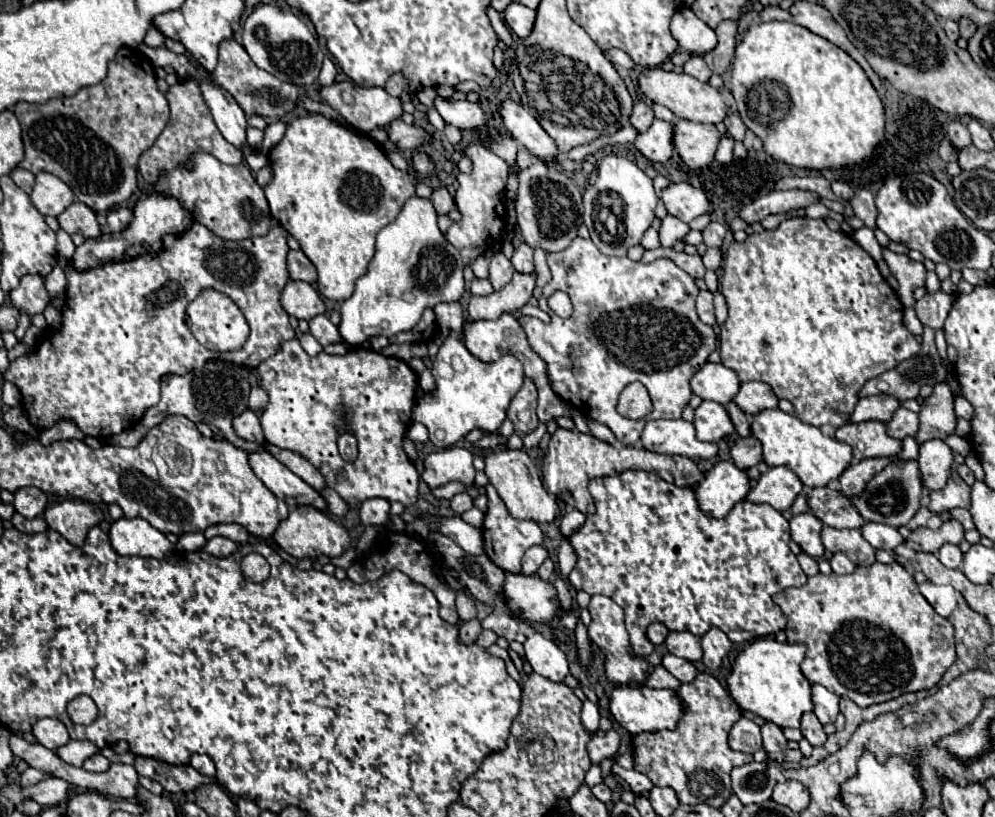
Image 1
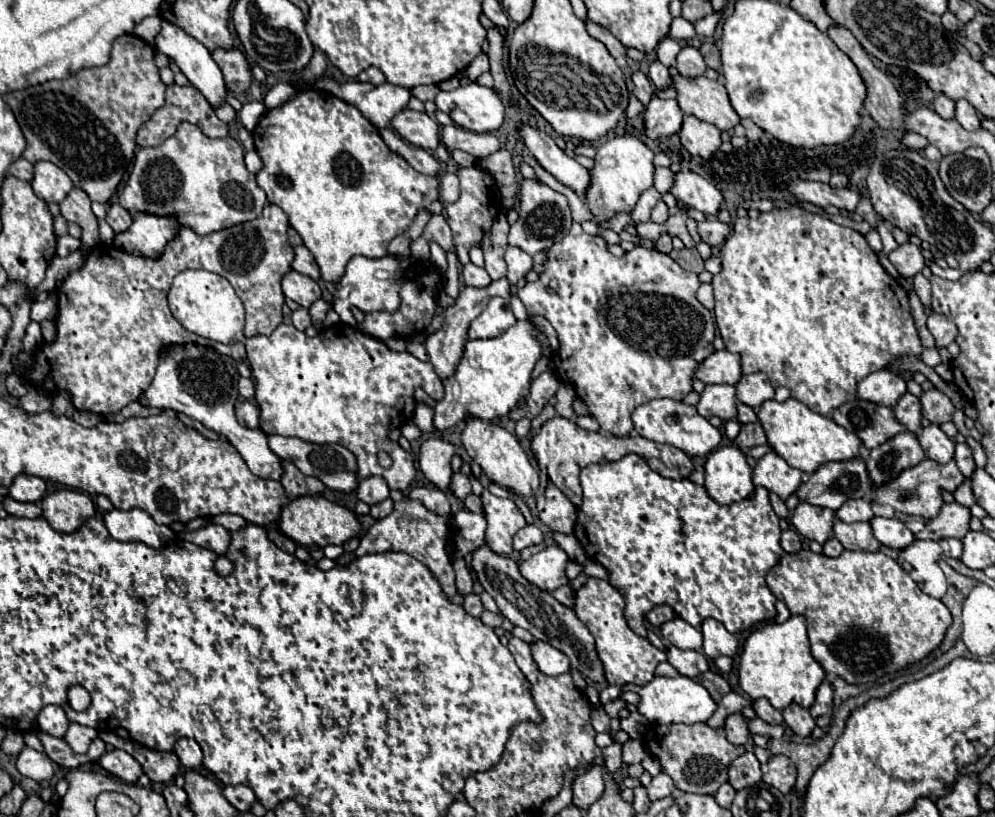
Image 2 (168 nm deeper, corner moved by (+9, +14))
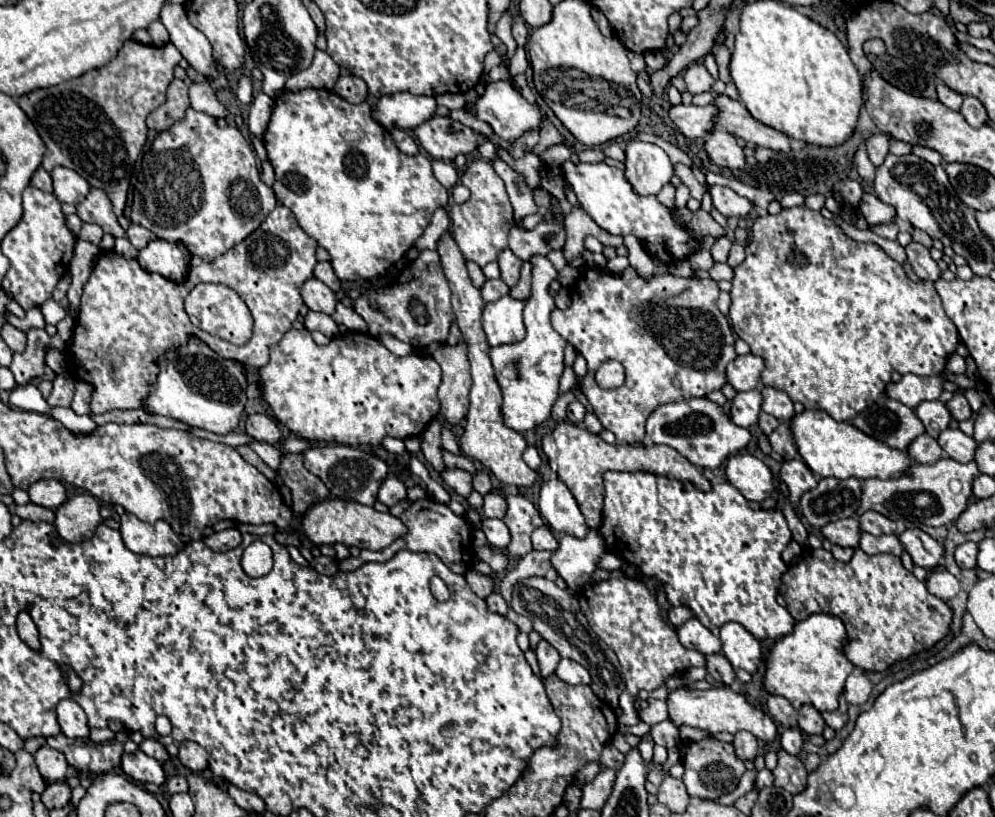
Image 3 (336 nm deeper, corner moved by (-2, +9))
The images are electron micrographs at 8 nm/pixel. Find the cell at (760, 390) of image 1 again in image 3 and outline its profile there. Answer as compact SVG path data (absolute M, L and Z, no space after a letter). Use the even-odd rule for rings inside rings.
M772 386L762 388L762 410L778 420L790 420L794 416L794 406L788 394Z

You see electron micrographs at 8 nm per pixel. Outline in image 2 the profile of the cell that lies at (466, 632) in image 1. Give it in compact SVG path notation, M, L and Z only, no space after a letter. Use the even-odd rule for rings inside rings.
M469 593L469 595L465 597L463 607L465 607L465 611L467 611L469 615L473 615L473 617L479 617L479 615L483 613L483 603L481 603L481 597L479 597L479 595L475 595L475 593Z

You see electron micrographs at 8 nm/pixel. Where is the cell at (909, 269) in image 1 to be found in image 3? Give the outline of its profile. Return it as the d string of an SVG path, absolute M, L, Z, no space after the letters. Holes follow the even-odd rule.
M910 242L906 246L906 254L908 254L908 262L910 262L910 266L912 266L912 270L914 270L914 274L918 278L930 280L930 282L940 278L940 268L932 260L932 256L930 256L926 246L922 246L918 242Z

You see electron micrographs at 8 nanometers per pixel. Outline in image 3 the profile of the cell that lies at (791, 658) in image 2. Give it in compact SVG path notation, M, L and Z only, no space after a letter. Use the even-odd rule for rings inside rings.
M812 614L806 620L800 620L794 624L794 632L780 638L766 660L766 674L764 674L764 688L770 694L784 696L794 708L800 708L802 704L812 704L818 712L836 710L838 708L838 694L844 690L844 682L854 670L854 666L846 660L842 654L842 644L846 642L846 628L840 618L828 616L828 614Z

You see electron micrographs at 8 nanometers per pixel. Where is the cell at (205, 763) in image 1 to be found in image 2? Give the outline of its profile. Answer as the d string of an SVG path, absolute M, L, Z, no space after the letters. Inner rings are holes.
M187 737L177 739L173 751L175 751L175 755L179 757L179 761L181 761L183 767L187 767L187 769L197 769L197 767L201 767L203 753L201 753L201 747L197 745L195 739L187 739Z

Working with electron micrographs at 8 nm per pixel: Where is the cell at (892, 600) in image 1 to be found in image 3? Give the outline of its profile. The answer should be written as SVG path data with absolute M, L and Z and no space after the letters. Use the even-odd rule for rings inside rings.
M824 548L812 550L804 558L800 558L796 566L788 568L788 572L782 576L782 584L778 592L784 596L788 604L788 612L792 614L794 620L808 618L808 614L814 614L814 612L842 618L848 632L848 644L846 648L842 648L842 652L856 668L864 672L884 672L894 662L932 648L950 632L950 624L952 624L950 606L944 600L932 596L926 590L924 582L916 580L914 574L908 572L902 566L900 558L894 554L868 556L860 548L856 548L852 560L844 564L844 562L838 562Z

